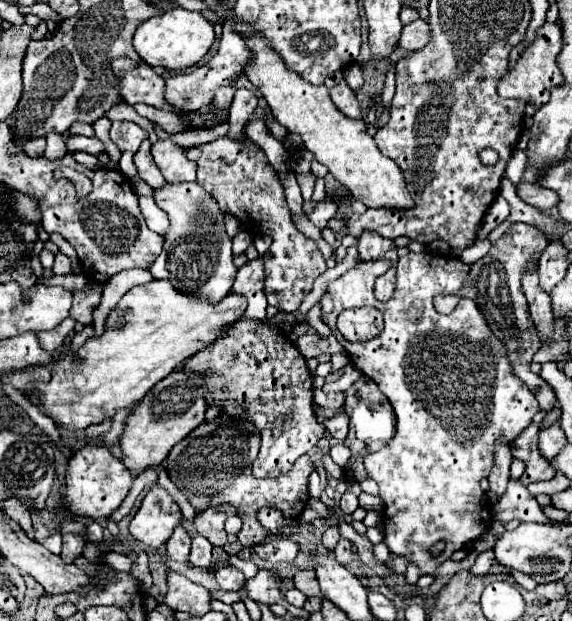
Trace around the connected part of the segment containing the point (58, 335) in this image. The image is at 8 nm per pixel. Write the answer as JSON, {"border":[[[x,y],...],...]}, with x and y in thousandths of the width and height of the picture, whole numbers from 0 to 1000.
{"border":[[[119,509],[119,512],[115,512],[115,515],[108,515],[94,531],[66,535],[70,557],[73,557],[77,564],[84,564],[84,567],[98,567],[98,564],[108,557],[112,544],[129,531],[129,525],[133,525],[133,515],[129,515],[126,509]]]}

